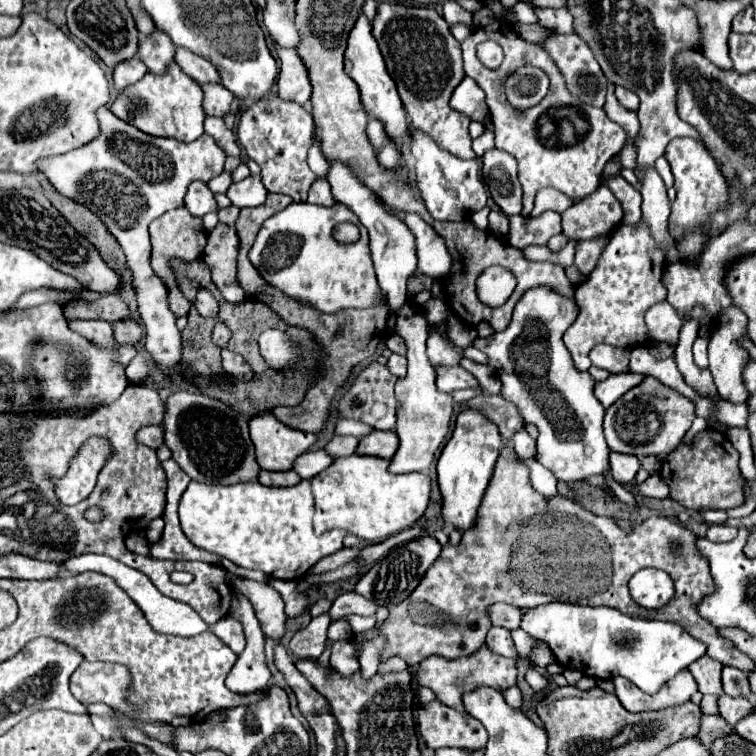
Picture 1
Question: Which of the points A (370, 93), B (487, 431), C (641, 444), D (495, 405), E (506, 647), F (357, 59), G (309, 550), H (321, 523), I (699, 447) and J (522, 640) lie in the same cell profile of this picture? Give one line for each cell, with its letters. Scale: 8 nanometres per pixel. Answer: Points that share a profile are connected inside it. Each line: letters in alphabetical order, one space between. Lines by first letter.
A F
B
C
D
E
G
H
I
J

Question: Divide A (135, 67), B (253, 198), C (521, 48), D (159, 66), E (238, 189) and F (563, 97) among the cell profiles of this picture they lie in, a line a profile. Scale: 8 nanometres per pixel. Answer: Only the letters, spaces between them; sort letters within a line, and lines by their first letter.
A
B E
C F
D

